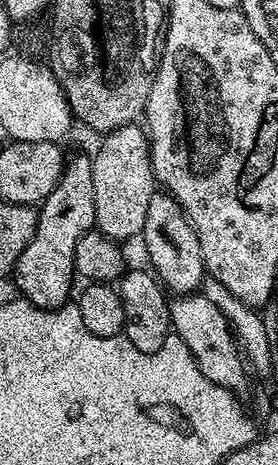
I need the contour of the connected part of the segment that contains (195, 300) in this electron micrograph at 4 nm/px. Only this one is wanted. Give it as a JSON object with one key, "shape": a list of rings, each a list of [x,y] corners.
{"shape":[[[191,293],[171,298],[170,325],[177,339],[188,345],[200,373],[204,373],[212,385],[220,385],[235,393],[241,393],[249,385],[250,379],[246,376],[248,367],[230,322],[217,305],[208,301],[206,295]]]}

